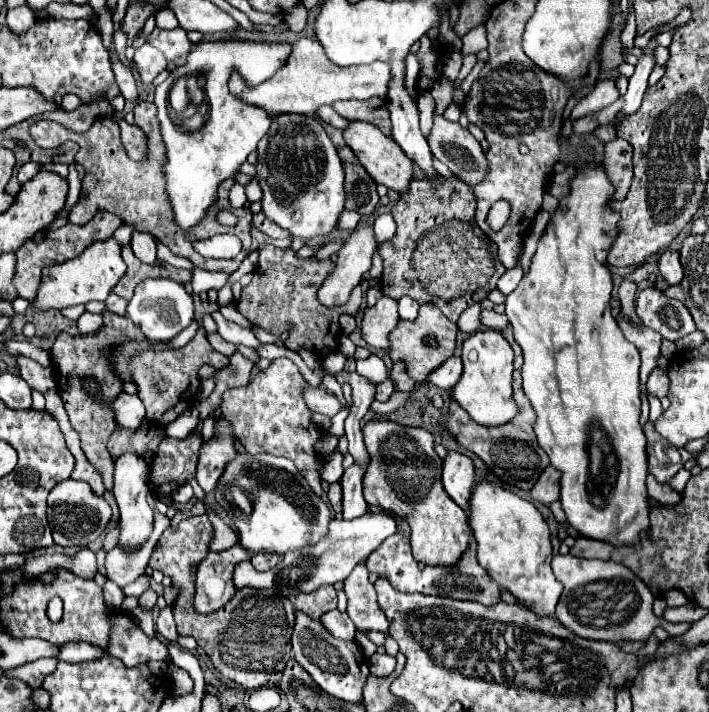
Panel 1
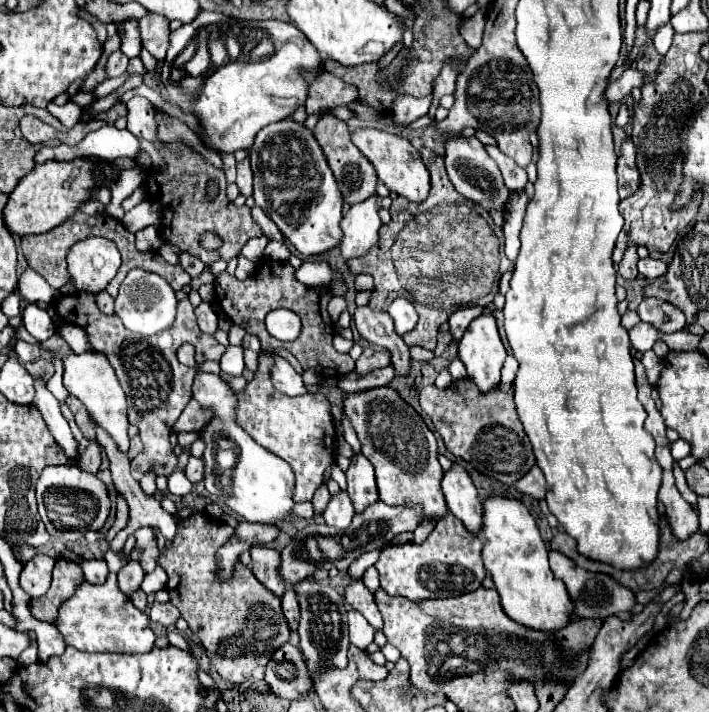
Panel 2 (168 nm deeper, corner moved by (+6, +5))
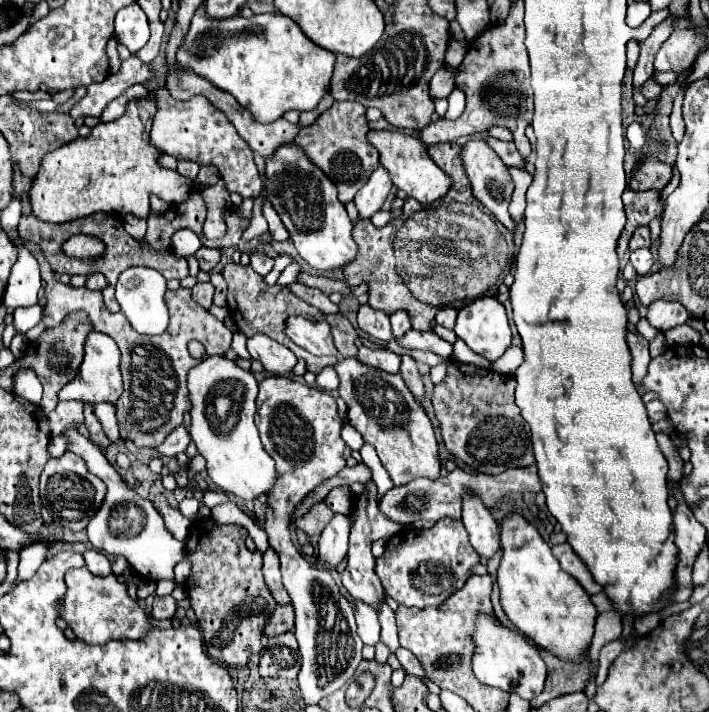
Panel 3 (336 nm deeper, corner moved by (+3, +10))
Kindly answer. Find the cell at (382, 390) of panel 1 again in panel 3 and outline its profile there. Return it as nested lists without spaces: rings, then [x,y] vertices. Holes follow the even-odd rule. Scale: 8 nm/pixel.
[[[361,346],[357,358],[363,364],[375,366],[375,368],[391,372],[391,374],[397,374],[399,366],[401,366],[401,356],[391,352],[391,350],[387,350],[387,348],[367,348],[367,346]]]

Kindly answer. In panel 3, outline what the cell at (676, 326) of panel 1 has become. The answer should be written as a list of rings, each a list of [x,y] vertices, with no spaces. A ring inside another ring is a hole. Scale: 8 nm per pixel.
[[[655,300],[647,308],[647,320],[659,328],[659,330],[669,330],[675,326],[681,326],[689,320],[687,310],[679,302],[667,302],[667,300]]]

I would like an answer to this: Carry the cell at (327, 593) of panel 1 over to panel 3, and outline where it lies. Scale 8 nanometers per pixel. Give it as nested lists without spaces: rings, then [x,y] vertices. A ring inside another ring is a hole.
[[[287,604],[287,606],[277,606],[275,612],[271,614],[269,622],[265,624],[263,636],[269,638],[269,636],[275,636],[275,634],[289,632],[291,628],[293,628],[293,608],[291,608],[291,604]]]

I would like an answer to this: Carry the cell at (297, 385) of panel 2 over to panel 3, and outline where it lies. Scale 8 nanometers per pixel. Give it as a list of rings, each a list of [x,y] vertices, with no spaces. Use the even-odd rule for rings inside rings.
[[[255,334],[247,338],[247,350],[249,356],[253,360],[259,360],[267,372],[279,376],[289,374],[297,362],[297,358],[293,356],[293,352],[289,352],[289,348],[285,348],[283,344],[265,334]]]

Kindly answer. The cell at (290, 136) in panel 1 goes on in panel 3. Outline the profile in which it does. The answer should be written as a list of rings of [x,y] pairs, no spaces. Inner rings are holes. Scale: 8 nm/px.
[[[295,144],[281,146],[267,160],[267,200],[281,216],[299,256],[317,270],[337,270],[357,258],[357,244],[351,236],[353,222],[337,198],[335,184]]]

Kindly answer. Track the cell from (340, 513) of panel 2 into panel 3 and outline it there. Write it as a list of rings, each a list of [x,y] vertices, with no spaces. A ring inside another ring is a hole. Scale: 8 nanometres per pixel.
[[[335,514],[331,524],[319,538],[319,550],[315,554],[317,570],[335,570],[347,554],[349,544],[349,518]]]

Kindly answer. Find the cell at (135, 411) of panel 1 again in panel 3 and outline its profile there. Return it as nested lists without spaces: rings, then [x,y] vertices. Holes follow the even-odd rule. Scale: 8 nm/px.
[[[90,332],[85,342],[85,358],[81,364],[79,374],[75,376],[73,382],[63,386],[59,390],[59,400],[83,400],[83,402],[111,402],[115,404],[117,398],[123,392],[123,382],[121,382],[121,352],[119,346],[113,338],[101,332]]]

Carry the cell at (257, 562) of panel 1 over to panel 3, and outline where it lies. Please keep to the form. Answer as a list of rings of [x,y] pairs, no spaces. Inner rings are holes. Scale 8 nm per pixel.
[[[269,548],[263,554],[263,574],[265,574],[265,582],[275,598],[277,604],[289,604],[289,594],[281,582],[281,570],[279,570],[279,562],[277,562],[277,554],[273,548]]]

